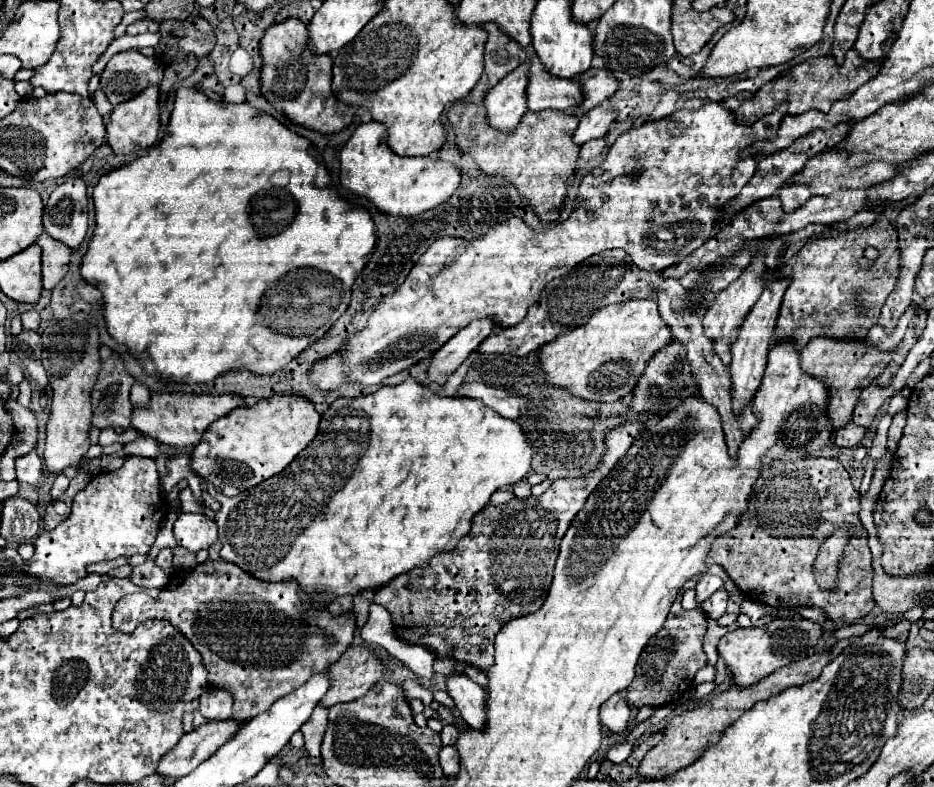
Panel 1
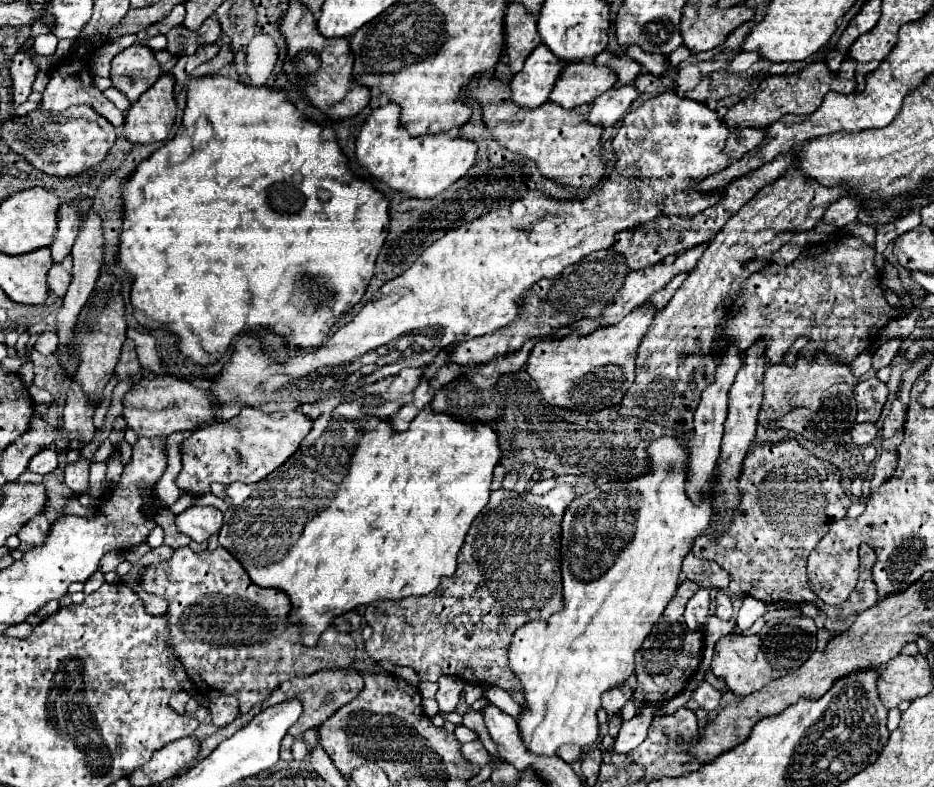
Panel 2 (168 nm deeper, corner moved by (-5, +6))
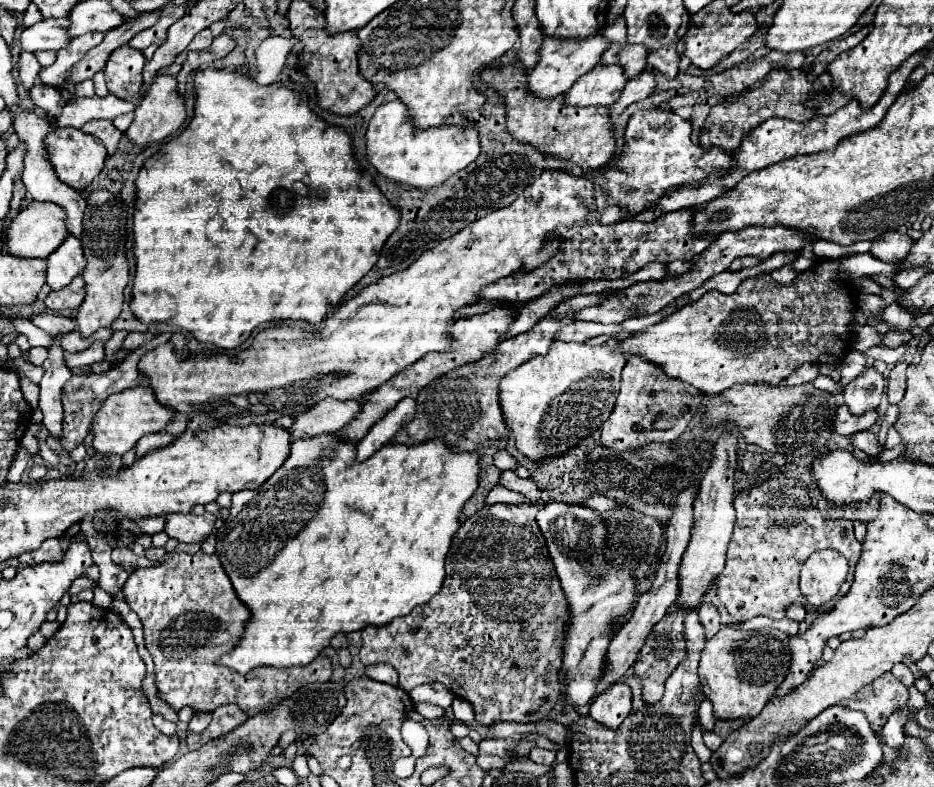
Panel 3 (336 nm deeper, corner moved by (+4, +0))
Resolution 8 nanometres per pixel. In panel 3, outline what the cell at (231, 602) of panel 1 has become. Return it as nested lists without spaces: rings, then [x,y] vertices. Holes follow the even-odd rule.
[[[175,552],[161,566],[137,568],[123,584],[123,594],[125,602],[143,624],[145,646],[155,662],[155,686],[159,690],[159,698],[163,698],[173,710],[189,706],[195,712],[213,712],[219,706],[237,704],[245,714],[253,716],[253,712],[265,712],[265,708],[273,708],[277,700],[293,696],[293,692],[305,684],[327,682],[331,678],[333,668],[327,656],[319,656],[315,662],[301,668],[255,668],[247,676],[239,676],[235,670],[215,664],[215,658],[235,648],[243,634],[243,626],[251,616],[247,606],[237,600],[235,590],[215,554]]]

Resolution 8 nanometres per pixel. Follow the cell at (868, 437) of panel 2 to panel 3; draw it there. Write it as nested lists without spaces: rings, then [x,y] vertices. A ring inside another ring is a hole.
[[[869,430],[857,432],[851,438],[853,438],[855,448],[861,450],[861,452],[865,452],[865,454],[869,454],[869,456],[879,456],[885,450],[885,446],[879,442],[879,438],[873,432],[869,432]]]

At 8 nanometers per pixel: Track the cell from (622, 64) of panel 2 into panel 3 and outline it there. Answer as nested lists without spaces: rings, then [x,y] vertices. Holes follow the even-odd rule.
[[[611,44],[611,48],[603,54],[603,64],[621,64],[625,68],[627,78],[635,78],[647,66],[649,50],[641,44]]]

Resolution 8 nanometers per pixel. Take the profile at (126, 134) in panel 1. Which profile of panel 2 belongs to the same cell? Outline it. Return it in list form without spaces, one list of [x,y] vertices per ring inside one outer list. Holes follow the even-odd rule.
[[[162,74],[138,102],[132,102],[122,126],[122,136],[132,144],[162,142],[166,140],[174,118],[174,78],[172,74]]]

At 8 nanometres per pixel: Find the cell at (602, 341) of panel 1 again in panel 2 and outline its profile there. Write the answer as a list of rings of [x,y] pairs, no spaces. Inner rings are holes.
[[[642,304],[636,306],[618,324],[604,326],[586,336],[568,334],[566,338],[538,340],[530,352],[526,372],[532,376],[550,404],[574,408],[580,412],[596,412],[600,408],[618,404],[634,382],[634,358],[638,356],[640,340],[654,320],[654,314],[654,304]]]

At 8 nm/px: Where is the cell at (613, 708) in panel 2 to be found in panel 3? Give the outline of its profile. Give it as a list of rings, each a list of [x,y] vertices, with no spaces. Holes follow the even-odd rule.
[[[615,682],[605,694],[601,694],[593,706],[589,716],[605,728],[619,728],[619,724],[627,718],[631,710],[631,690],[623,682]]]

